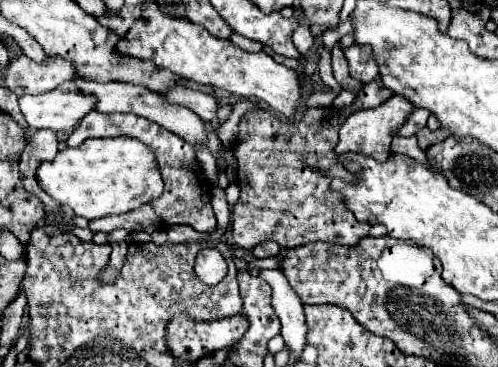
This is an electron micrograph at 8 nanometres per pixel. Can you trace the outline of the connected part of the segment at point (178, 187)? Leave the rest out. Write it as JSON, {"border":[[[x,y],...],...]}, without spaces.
{"border":[[[90,111],[80,125],[70,133],[68,137],[68,145],[70,147],[78,147],[82,141],[90,139],[90,137],[134,137],[138,141],[142,141],[144,145],[148,145],[154,155],[156,155],[156,163],[160,169],[160,175],[164,179],[164,193],[158,199],[150,201],[150,207],[140,207],[136,211],[130,213],[122,213],[122,215],[108,215],[108,217],[100,217],[100,219],[92,219],[88,229],[90,231],[106,231],[112,233],[114,229],[126,229],[128,233],[138,233],[138,231],[146,231],[146,233],[154,233],[156,229],[168,229],[172,225],[184,223],[194,227],[198,233],[212,233],[216,229],[216,217],[210,205],[210,183],[204,177],[204,171],[200,169],[196,155],[194,155],[194,147],[190,143],[186,143],[184,139],[180,139],[176,133],[160,127],[158,123],[138,117],[138,115],[124,115],[124,113],[112,113],[112,115],[104,115],[98,111]]]}

